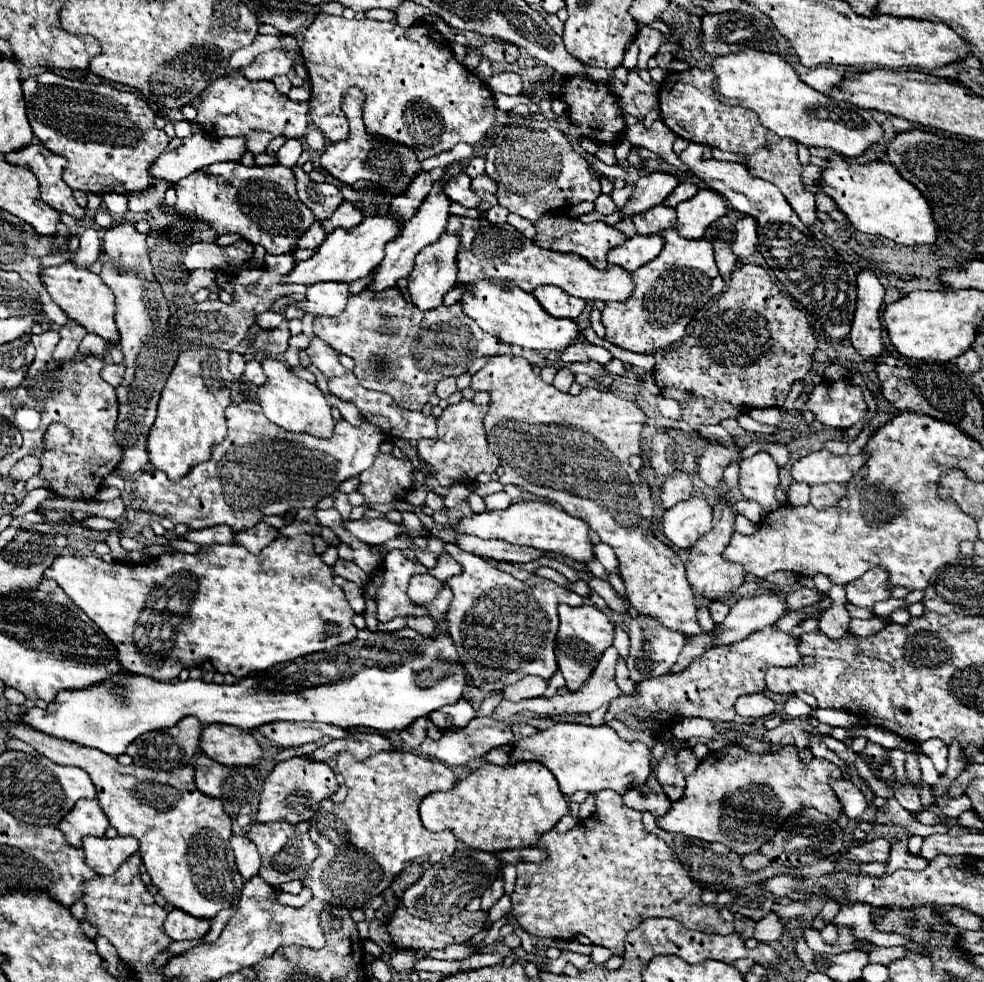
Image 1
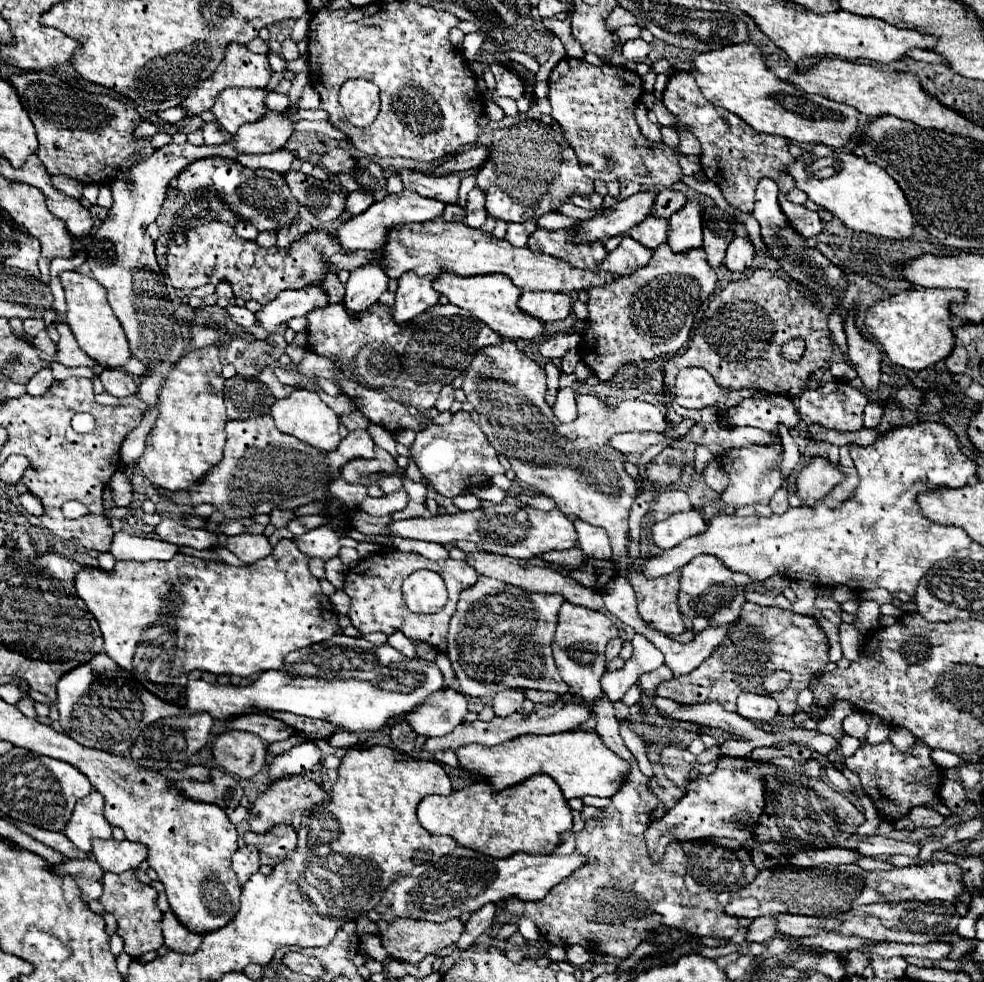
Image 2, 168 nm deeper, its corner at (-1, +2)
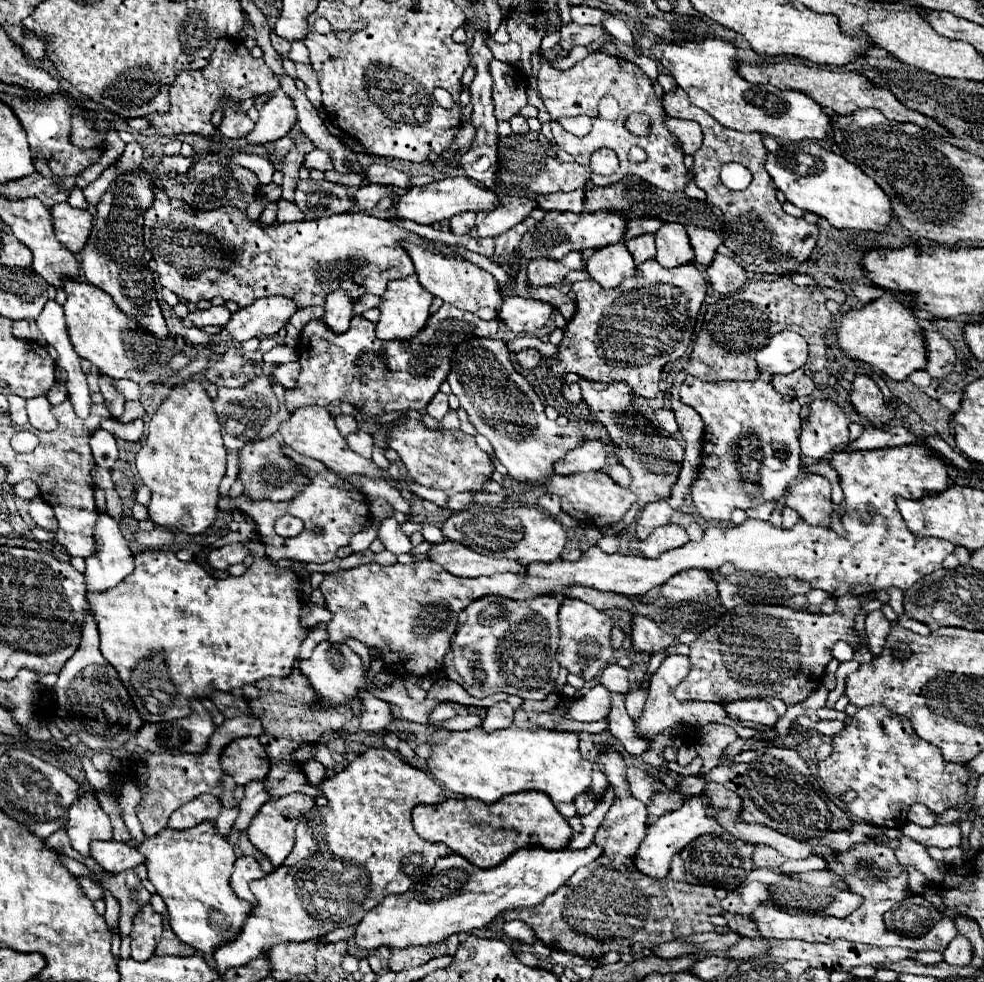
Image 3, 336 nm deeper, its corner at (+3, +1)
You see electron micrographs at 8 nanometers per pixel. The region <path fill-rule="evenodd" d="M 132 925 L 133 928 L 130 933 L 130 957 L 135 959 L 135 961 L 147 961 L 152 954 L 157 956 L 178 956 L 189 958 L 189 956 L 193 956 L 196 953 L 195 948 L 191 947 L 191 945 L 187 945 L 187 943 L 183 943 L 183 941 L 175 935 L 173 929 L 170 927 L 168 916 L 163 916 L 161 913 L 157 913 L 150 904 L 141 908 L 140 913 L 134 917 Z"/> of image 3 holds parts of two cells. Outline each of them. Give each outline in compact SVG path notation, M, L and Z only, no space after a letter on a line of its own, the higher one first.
M147 904L145 905L145 907L141 908L140 913L134 917L132 923L133 928L130 933L130 957L132 959L135 959L135 961L140 962L144 962L147 961L147 959L150 959L152 954L154 954L155 952L156 944L159 943L159 938L162 935L163 923L164 916L161 915L161 913L157 913L157 911L155 911L155 909L153 909L150 904Z
M164 916L164 923L162 929L162 935L159 938L159 943L155 946L154 954L157 956L178 956L187 957L193 956L196 953L196 949L183 943L170 927L170 921L168 916Z

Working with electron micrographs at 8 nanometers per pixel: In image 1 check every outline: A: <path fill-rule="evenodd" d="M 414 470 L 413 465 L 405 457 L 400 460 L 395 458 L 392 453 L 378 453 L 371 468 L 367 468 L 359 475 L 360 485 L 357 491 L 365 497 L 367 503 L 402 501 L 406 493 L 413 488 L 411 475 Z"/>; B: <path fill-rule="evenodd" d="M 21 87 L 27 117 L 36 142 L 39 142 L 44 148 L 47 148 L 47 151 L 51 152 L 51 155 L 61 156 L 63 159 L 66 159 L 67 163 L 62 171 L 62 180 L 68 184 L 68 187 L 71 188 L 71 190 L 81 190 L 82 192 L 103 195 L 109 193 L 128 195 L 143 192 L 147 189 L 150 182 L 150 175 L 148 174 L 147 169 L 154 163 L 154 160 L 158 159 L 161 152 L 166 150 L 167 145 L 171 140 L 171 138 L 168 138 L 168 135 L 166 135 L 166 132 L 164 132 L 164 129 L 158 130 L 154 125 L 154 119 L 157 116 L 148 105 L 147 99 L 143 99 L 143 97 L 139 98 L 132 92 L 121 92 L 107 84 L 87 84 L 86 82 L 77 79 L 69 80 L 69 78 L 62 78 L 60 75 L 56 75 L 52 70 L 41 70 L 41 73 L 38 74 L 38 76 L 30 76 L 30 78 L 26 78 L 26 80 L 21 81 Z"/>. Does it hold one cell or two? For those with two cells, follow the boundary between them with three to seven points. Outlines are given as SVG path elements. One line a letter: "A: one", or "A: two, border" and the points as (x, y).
A: one
B: one

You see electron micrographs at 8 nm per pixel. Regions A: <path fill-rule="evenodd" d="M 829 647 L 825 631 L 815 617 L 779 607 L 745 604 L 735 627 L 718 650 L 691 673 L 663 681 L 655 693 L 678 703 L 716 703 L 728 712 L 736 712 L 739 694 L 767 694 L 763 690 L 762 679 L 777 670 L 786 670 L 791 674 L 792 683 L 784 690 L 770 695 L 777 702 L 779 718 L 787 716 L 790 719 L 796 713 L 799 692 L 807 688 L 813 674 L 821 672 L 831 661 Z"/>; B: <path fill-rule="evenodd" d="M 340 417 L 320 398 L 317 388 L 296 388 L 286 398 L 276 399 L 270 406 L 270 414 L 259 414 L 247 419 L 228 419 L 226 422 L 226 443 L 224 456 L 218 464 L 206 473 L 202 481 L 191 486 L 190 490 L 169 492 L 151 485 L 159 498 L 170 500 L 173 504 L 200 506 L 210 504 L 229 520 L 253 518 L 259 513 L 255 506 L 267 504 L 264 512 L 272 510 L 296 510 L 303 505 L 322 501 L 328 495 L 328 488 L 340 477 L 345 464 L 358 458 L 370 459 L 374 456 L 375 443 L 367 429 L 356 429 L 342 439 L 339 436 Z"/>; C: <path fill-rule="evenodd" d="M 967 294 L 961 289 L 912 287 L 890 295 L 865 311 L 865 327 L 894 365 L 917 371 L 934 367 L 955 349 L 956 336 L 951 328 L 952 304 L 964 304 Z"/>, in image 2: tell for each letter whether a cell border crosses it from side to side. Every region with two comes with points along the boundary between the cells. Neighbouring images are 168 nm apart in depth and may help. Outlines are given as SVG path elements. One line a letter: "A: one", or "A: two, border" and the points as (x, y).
A: one
B: two, border (270, 414), (274, 425), (280, 431), (294, 435), (316, 448), (333, 449), (341, 438)
C: one

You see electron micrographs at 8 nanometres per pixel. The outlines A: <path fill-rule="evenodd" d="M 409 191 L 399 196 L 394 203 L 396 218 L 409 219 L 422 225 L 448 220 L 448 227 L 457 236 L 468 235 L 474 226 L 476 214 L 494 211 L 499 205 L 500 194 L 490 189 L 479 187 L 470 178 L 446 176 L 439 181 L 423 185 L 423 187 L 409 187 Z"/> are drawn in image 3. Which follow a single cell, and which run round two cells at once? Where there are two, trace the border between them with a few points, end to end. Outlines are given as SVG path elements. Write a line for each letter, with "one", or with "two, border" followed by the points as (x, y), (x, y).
A: two, border (476, 213), (471, 211), (458, 212), (449, 221)

